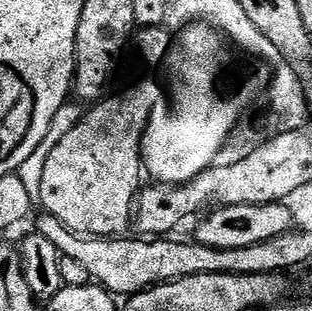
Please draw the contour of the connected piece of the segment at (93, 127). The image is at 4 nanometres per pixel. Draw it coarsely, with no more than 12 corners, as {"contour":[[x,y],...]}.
{"contour":[[157,94],[84,112],[45,159],[38,204],[84,237],[126,234]]}

